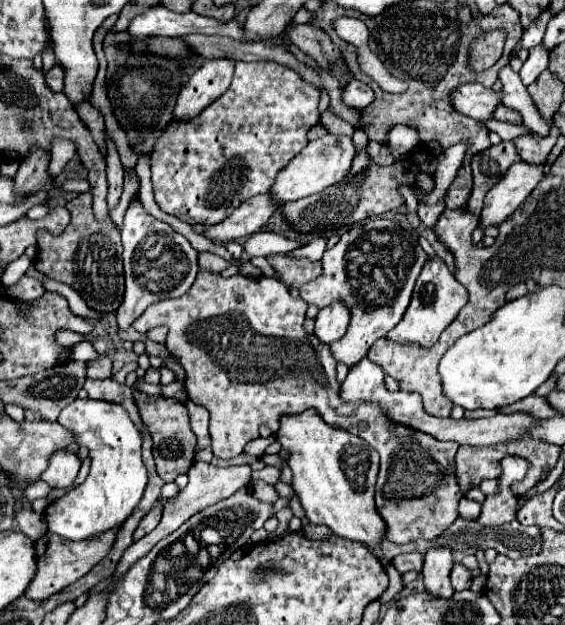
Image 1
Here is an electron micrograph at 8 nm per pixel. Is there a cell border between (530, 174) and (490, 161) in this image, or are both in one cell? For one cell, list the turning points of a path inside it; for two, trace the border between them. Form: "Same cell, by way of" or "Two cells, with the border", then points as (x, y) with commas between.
Two cells, with the border (477, 219), (481, 217), (487, 193), (501, 180), (501, 177), (508, 173), (508, 170), (514, 164), (522, 162)

